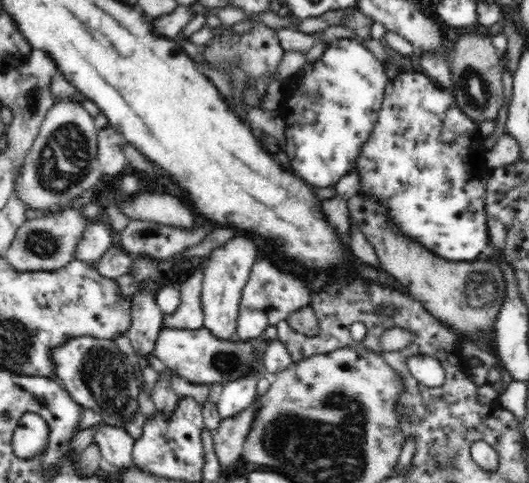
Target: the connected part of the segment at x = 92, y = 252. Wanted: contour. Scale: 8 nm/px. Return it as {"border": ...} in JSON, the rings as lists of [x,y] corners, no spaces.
{"border":[[[96,219],[85,228],[80,244],[76,245],[75,260],[84,261],[91,267],[116,243],[116,237],[109,223]]]}

